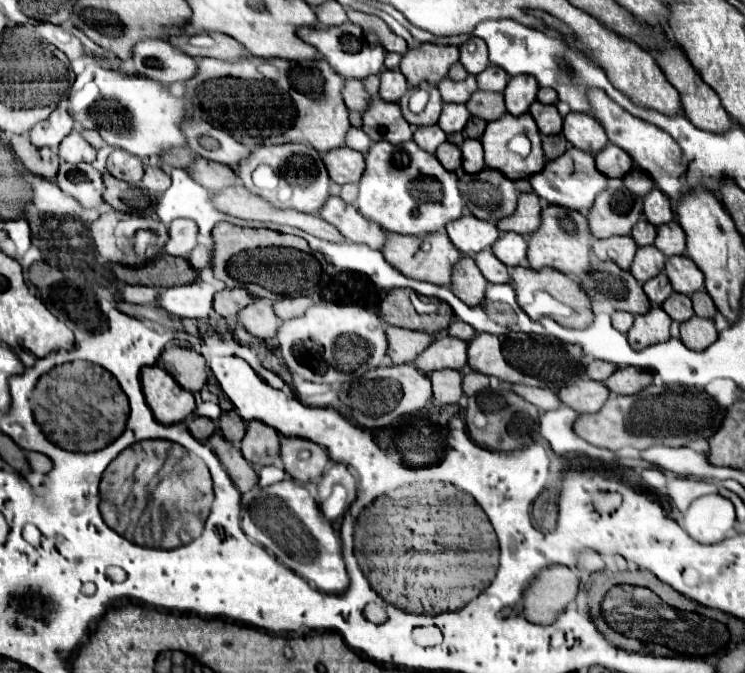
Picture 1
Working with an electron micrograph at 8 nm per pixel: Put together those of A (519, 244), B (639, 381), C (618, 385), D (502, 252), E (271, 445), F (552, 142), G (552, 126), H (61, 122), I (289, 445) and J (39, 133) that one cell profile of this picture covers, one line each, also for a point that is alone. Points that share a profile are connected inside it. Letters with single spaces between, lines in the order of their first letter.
A D
B C
E
F
G
H J
I

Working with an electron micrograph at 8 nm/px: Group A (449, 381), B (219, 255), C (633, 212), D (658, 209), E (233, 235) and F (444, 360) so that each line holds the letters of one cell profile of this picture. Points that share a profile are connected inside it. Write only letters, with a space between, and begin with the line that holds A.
A
B E
C
D
F

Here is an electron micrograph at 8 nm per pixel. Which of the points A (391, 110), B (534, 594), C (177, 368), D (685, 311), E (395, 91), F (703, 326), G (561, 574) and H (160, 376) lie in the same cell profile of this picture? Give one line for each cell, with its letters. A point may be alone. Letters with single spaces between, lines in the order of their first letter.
A
B G
C
D
E
F
H

